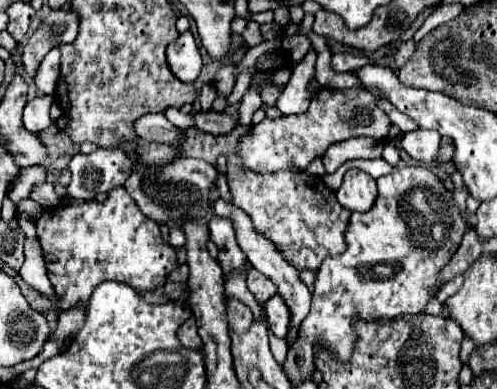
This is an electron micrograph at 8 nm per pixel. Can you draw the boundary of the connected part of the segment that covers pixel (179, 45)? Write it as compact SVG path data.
M190 30L180 34L174 42L170 42L170 46L166 48L166 56L170 70L178 80L194 82L198 78L202 68L202 56Z

